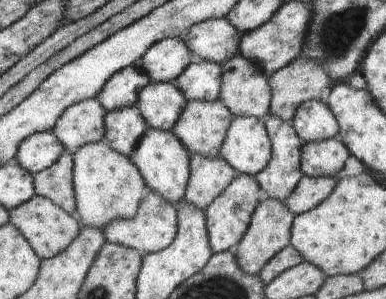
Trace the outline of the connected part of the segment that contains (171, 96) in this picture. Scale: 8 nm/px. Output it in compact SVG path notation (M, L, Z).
M150 81L141 89L136 104L148 127L172 131L187 102L176 82Z

